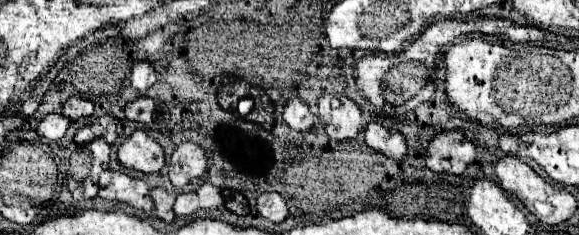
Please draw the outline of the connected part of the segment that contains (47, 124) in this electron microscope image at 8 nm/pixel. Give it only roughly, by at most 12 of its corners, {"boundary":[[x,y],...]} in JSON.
{"boundary":[[56,113],[38,123],[38,133],[58,141],[66,135],[70,119]]}

